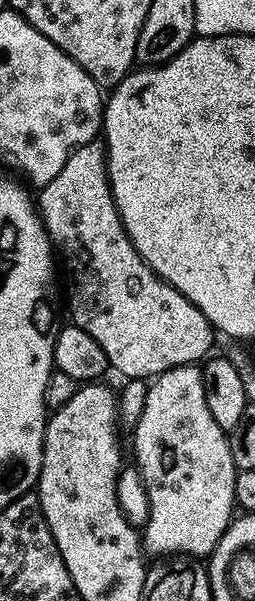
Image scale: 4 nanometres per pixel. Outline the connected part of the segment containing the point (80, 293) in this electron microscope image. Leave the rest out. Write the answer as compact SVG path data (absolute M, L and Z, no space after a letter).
M103 141L87 142L79 146L66 160L66 164L62 164L62 172L58 172L58 176L54 176L54 180L50 180L50 184L39 187L38 194L40 194L38 216L43 220L48 238L52 242L53 251L55 251L59 261L62 263L63 273L64 270L68 273L68 314L72 317L69 318L71 325L90 332L90 336L94 336L94 340L98 340L102 352L106 352L106 360L113 371L117 370L118 373L125 374L128 378L145 378L145 380L151 380L157 374L166 373L170 368L191 366L209 357L210 351L208 349L212 346L214 331L212 325L206 320L206 316L202 316L202 312L198 308L194 308L194 304L190 304L190 300L186 300L186 296L182 296L182 292L175 290L169 282L163 282L145 264L142 256L134 248L134 244L129 240L128 234L124 230L120 214L116 211L116 205L112 199L112 190L108 187L108 168Z

